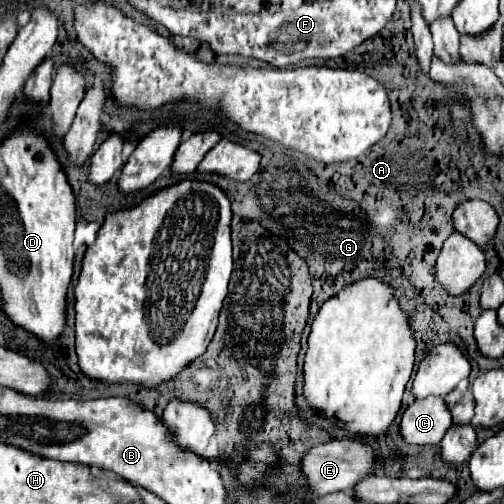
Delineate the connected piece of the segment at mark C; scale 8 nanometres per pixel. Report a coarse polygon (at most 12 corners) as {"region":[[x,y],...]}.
{"region":[[444,398],[410,404],[406,444],[438,446],[452,426]]}

